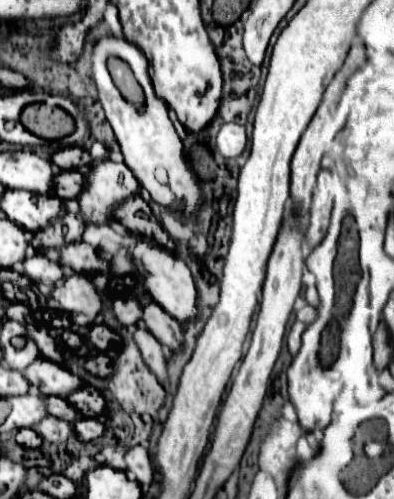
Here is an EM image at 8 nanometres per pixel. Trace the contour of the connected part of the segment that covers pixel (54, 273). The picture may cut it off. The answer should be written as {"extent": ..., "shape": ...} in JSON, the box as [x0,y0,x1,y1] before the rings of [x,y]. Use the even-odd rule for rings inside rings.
{"extent":[23,255,65,287],"shape":[[[33,255],[27,257],[23,261],[23,273],[33,279],[35,283],[47,285],[47,287],[55,287],[55,283],[59,283],[65,277],[65,269],[63,265],[59,265],[59,261],[47,257],[47,255]]]}

